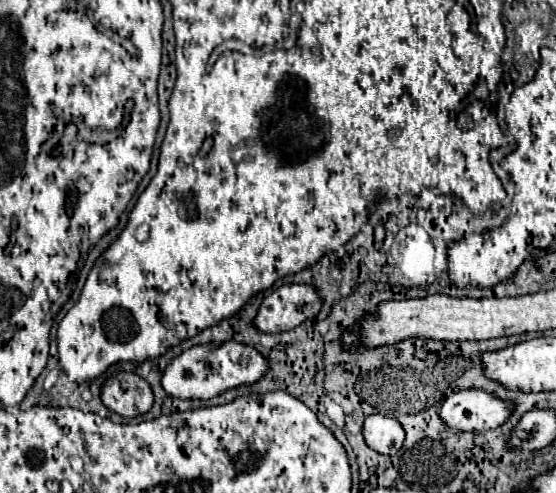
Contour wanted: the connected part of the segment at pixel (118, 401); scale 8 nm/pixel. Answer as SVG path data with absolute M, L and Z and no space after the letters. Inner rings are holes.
M118 371L110 379L106 379L100 399L110 411L124 417L138 417L150 411L154 403L150 385L136 373L128 371Z

